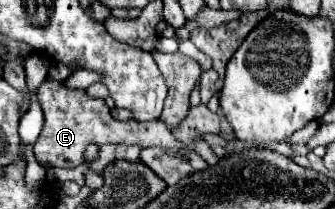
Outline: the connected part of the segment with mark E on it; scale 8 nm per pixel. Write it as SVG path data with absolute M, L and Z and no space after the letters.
M46 80L38 88L38 102L44 112L44 128L36 140L34 154L42 166L64 166L64 168L80 166L80 158L84 156L86 146L90 146L90 144L102 146L108 142L138 144L142 148L162 146L168 150L178 150L184 156L188 156L188 148L174 140L174 136L170 134L170 128L162 120L150 120L150 122L114 120L110 116L108 106L104 104L104 100L88 98L84 94L84 90L70 90L62 82Z

